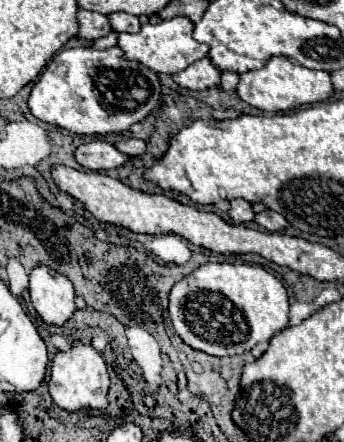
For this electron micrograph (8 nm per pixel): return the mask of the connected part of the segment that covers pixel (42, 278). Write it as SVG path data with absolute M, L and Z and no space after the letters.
M37 266L31 272L29 292L31 304L45 324L63 326L77 310L73 284L47 266Z

